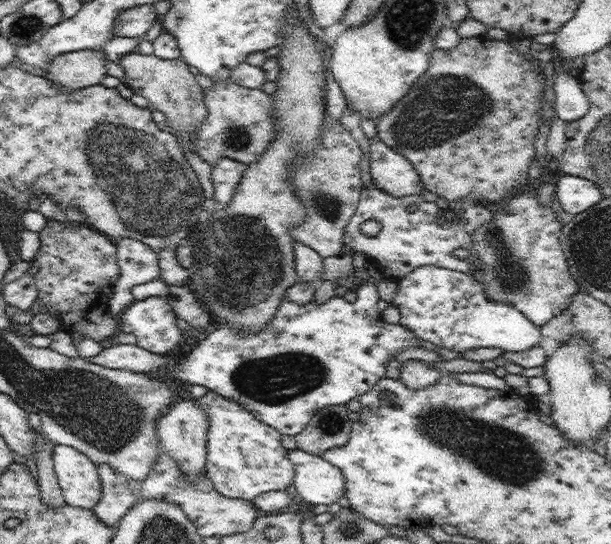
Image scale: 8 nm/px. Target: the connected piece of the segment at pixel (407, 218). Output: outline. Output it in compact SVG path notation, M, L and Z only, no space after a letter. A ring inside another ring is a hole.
M372 182L368 187L363 187L356 213L346 226L343 240L351 253L360 251L360 253L366 254L384 268L386 275L390 275L390 278L396 278L396 283L406 277L407 274L422 268L423 265L434 265L470 274L474 270L474 266L468 260L461 260L456 258L456 256L452 256L452 251L459 247L471 249L472 234L475 232L475 229L478 229L492 218L492 211L480 203L461 201L434 202L426 201L422 197L399 198L382 191ZM368 219L375 219L380 223L380 231L378 231L376 236L366 236L360 230L360 225L364 221L368 221Z

